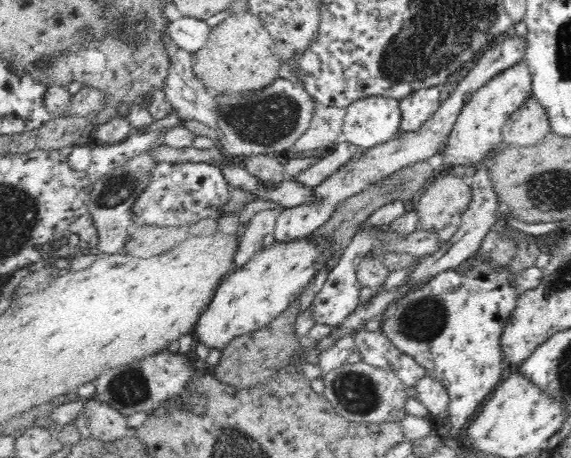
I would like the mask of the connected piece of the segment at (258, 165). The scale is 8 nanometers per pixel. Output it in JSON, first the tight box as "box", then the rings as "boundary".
{"box":[241,155,288,188],"boundary":[[[262,155],[252,156],[241,162],[244,168],[267,188],[276,188],[288,179],[283,158]]]}

